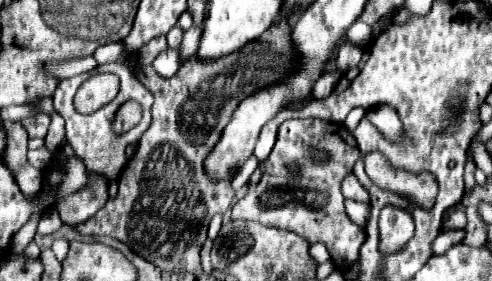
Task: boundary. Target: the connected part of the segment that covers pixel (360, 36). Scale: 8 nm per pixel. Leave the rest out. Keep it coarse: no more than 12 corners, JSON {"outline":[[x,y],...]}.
{"outline":[[357,20],[346,32],[349,42],[368,43],[373,28]]}

